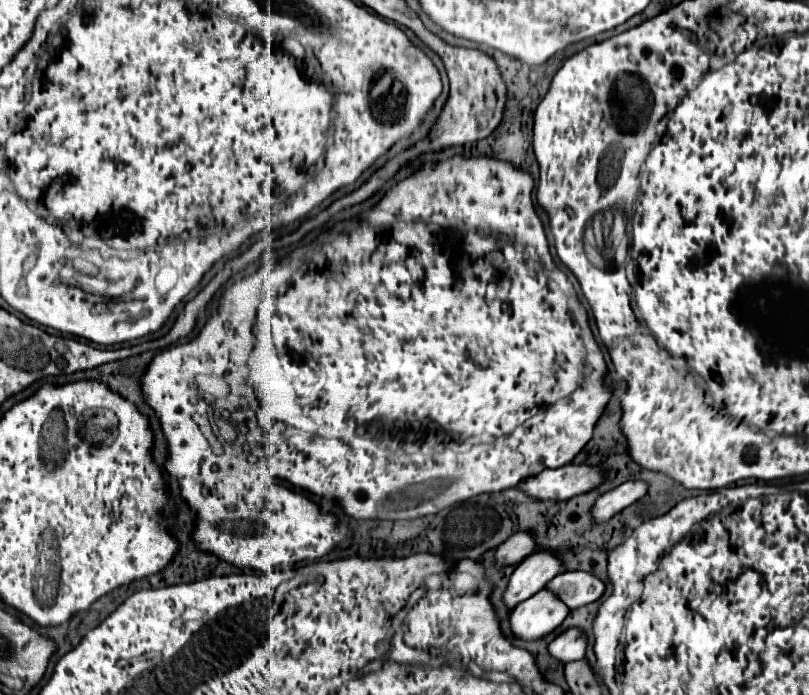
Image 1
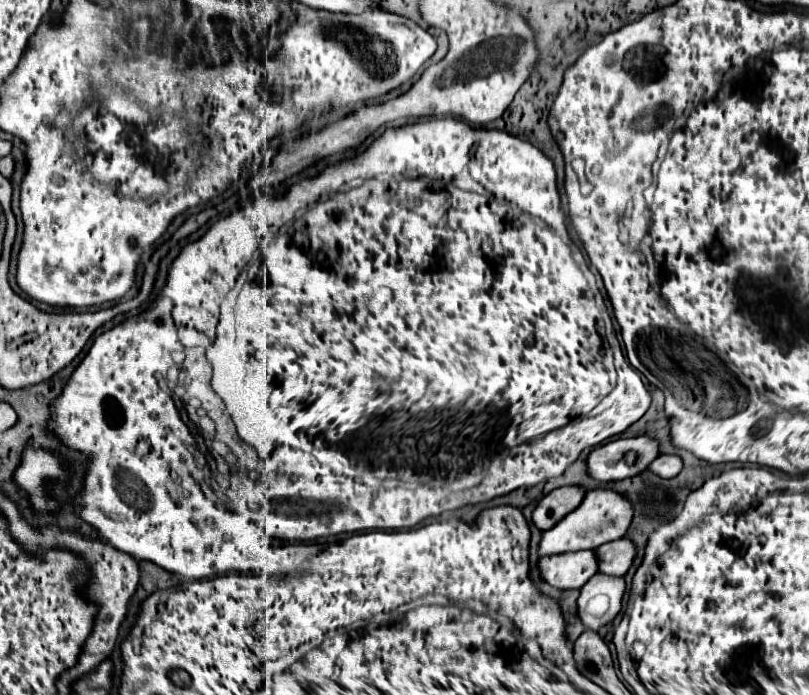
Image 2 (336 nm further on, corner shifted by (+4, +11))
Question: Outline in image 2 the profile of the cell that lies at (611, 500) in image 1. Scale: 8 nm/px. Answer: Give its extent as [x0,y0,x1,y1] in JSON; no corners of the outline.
[649,455,683,479]

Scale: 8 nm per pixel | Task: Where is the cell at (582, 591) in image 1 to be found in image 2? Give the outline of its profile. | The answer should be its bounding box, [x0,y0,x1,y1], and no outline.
[595,537,637,575]

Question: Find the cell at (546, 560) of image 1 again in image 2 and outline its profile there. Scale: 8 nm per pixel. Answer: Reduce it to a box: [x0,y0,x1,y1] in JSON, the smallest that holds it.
[539,489,633,555]

